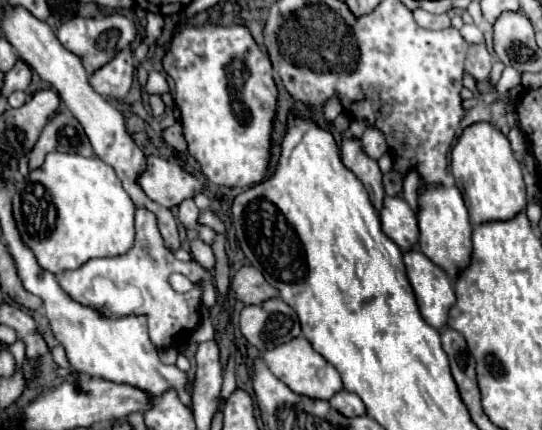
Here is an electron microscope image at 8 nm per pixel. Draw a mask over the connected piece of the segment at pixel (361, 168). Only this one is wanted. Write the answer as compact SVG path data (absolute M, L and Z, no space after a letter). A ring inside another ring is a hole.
M342 137L342 163L346 165L346 169L350 169L366 187L372 205L376 207L376 211L382 209L382 201L384 201L384 189L382 189L382 173L378 169L378 163L370 157L366 157L362 153L362 145L360 141L350 141L346 137Z

